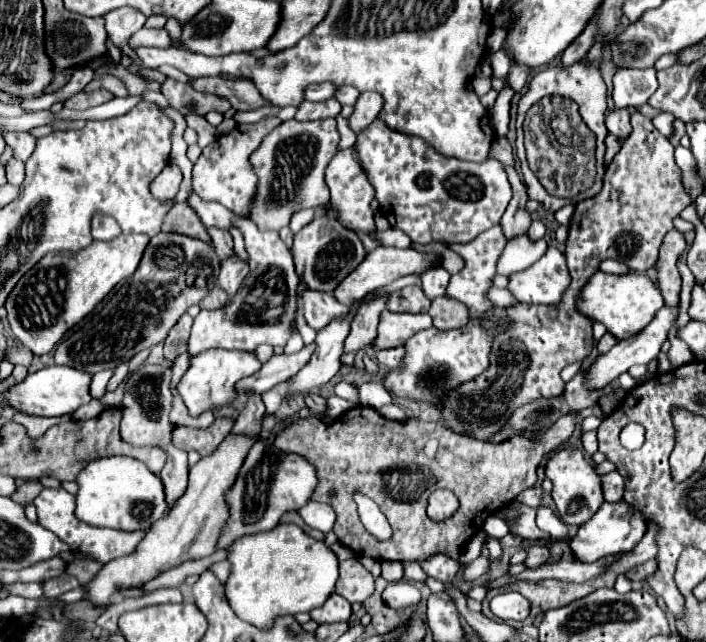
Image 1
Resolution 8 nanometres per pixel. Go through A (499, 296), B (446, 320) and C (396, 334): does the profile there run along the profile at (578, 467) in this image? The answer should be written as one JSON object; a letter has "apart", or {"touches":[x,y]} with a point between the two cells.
{"A":"apart","B":"apart","C":"apart"}

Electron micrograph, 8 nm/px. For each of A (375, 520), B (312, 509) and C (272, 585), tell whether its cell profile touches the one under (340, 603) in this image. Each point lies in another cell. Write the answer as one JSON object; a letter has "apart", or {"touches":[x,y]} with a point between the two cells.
{"A":"apart","B":"apart","C":{"touches":[322,604]}}

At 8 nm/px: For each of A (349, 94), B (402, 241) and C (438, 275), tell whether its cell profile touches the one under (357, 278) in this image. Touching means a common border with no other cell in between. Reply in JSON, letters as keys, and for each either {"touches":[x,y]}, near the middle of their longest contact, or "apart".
{"A":"apart","B":{"touches":[394,247]},"C":{"touches":[430,267]}}

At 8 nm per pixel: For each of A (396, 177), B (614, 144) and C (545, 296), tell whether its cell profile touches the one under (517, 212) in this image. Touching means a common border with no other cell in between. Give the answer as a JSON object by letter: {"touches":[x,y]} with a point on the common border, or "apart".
{"A":{"touches":[511,194]},"B":"apart","C":"apart"}

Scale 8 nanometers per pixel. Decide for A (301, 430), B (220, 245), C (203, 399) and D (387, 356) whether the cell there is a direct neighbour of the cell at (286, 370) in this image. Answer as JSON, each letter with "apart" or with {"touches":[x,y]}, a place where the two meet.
{"A":"apart","B":"apart","C":{"touches":[245,377]},"D":"apart"}

